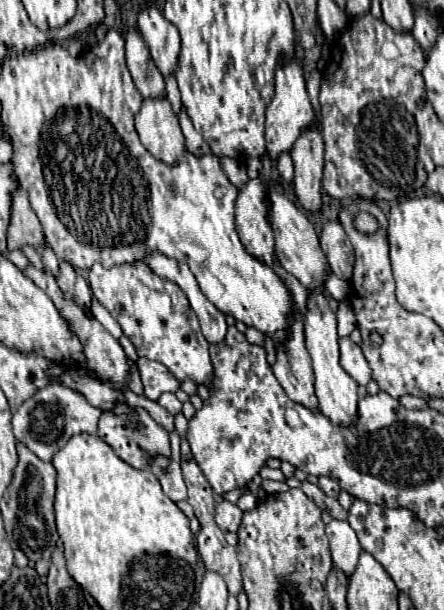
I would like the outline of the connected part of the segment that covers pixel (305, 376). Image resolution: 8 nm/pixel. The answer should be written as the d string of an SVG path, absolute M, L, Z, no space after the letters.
M299 311L295 313L295 323L291 327L289 339L285 341L285 345L277 347L277 363L273 367L273 373L291 401L317 411L319 403L313 389L315 377L311 369L311 357L305 349L303 319Z

